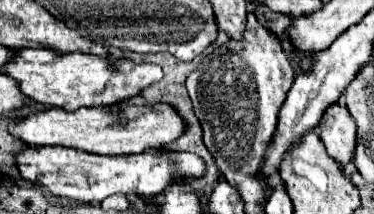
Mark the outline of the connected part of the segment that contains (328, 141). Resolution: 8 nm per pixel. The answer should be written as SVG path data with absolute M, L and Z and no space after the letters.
M338 102L330 104L318 124L318 132L332 158L336 158L342 166L352 162L356 126L346 106L340 106Z

